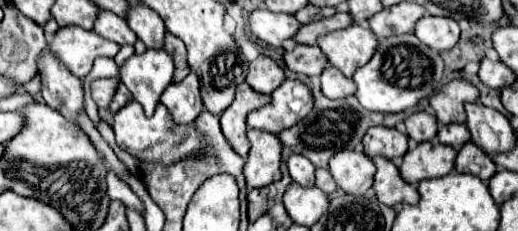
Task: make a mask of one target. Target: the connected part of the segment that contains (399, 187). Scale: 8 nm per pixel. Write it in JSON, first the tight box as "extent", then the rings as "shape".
{"extent":[372,156,420,208],"shape":[[[374,156],[372,162],[376,166],[374,190],[382,204],[386,204],[390,208],[396,208],[400,204],[418,204],[420,194],[418,194],[416,186],[404,182],[398,168],[388,158]]]}

